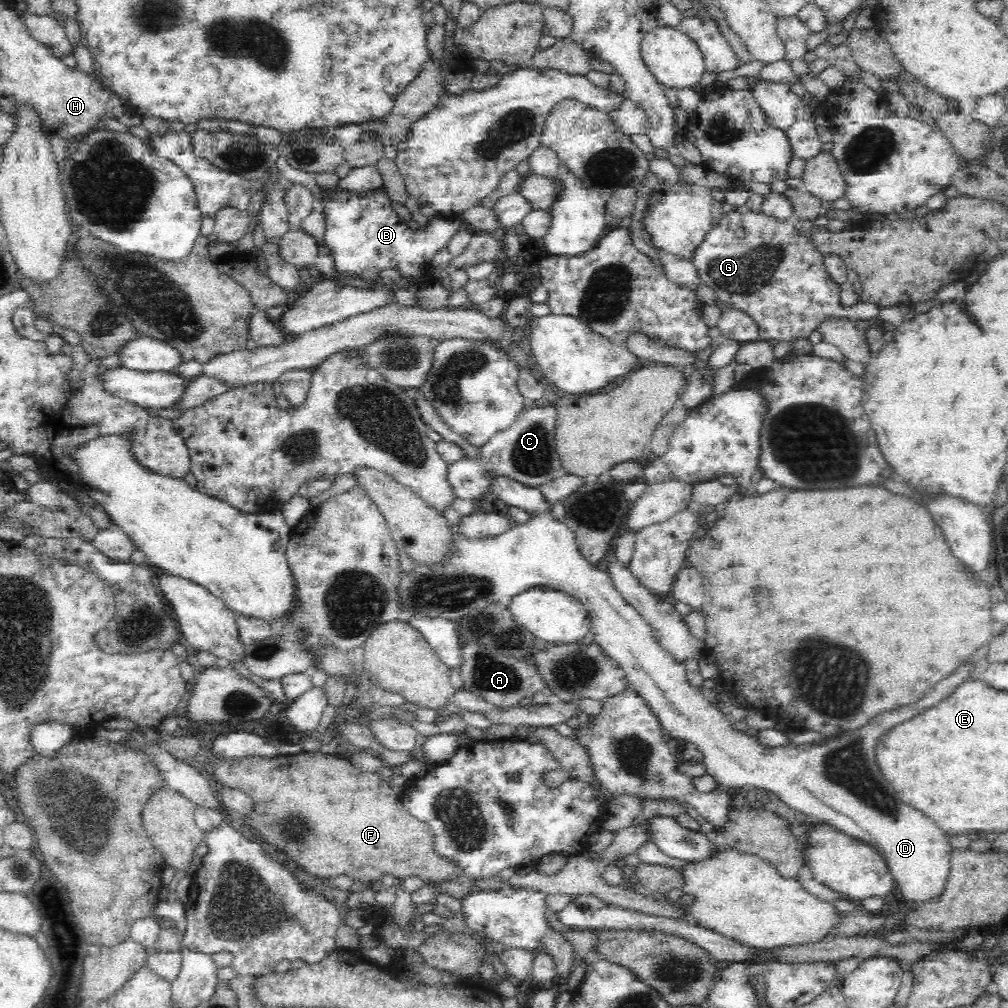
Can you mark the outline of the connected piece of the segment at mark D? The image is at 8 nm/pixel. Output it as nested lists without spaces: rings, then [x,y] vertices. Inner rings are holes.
[[[551,513],[540,514],[540,516],[530,515],[526,524],[515,525],[512,530],[480,540],[468,538],[466,535],[452,530],[449,545],[441,561],[416,563],[410,572],[400,570],[397,574],[397,601],[402,614],[399,620],[441,617],[456,622],[458,616],[462,618],[470,612],[476,612],[476,610],[486,608],[494,603],[502,605],[504,598],[512,598],[532,587],[550,587],[565,592],[584,605],[590,618],[590,631],[595,635],[595,641],[612,660],[622,667],[628,684],[632,684],[634,690],[646,701],[652,714],[656,715],[664,734],[694,745],[702,753],[702,763],[705,765],[706,774],[712,776],[718,785],[726,788],[769,790],[769,792],[774,792],[793,811],[808,815],[818,823],[826,825],[828,829],[834,829],[856,841],[864,842],[868,847],[872,846],[886,861],[892,877],[900,887],[904,900],[911,902],[913,906],[934,904],[934,902],[938,902],[940,896],[947,892],[947,885],[951,878],[950,859],[953,852],[949,836],[938,827],[932,818],[928,818],[928,815],[923,814],[916,807],[908,805],[896,794],[894,787],[882,776],[875,757],[876,744],[878,744],[878,738],[882,737],[882,734],[890,732],[894,726],[922,714],[924,710],[928,710],[928,708],[936,706],[938,702],[946,700],[948,696],[952,696],[952,692],[958,690],[958,686],[964,684],[964,681],[972,676],[974,665],[979,666],[981,663],[968,662],[965,664],[962,661],[952,674],[928,690],[918,702],[878,714],[878,717],[872,718],[866,726],[862,726],[856,732],[849,733],[848,731],[846,734],[840,735],[836,739],[831,740],[830,738],[824,743],[806,743],[798,746],[788,743],[786,746],[774,748],[762,746],[750,733],[734,730],[720,708],[709,702],[702,693],[690,685],[686,679],[685,667],[678,664],[657,645],[652,636],[650,625],[639,616],[639,612],[628,604],[624,595],[616,589],[610,573],[594,568],[594,565],[584,558],[575,543],[572,530],[564,522],[553,518]],[[830,756],[836,762],[836,770],[832,766],[832,778],[830,778]]]

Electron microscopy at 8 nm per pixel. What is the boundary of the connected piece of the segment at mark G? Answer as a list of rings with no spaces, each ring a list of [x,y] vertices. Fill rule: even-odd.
[[[741,209],[724,213],[722,218],[720,218],[720,222],[718,222],[718,224],[716,224],[716,226],[714,226],[708,234],[706,234],[702,244],[696,248],[692,263],[694,263],[694,267],[698,269],[698,275],[700,275],[700,279],[702,279],[703,284],[714,290],[717,298],[716,302],[722,302],[725,306],[740,309],[752,316],[752,319],[756,321],[759,328],[759,341],[774,339],[779,342],[785,341],[789,343],[791,341],[806,338],[810,336],[812,332],[817,332],[819,330],[818,326],[822,326],[822,324],[824,324],[824,320],[830,320],[830,318],[835,318],[835,320],[847,318],[853,323],[856,321],[861,321],[871,324],[877,322],[878,314],[880,314],[880,310],[882,310],[882,306],[874,302],[861,302],[852,306],[842,305],[842,303],[840,303],[841,285],[838,284],[838,282],[834,282],[834,280],[830,277],[830,274],[826,271],[826,266],[824,265],[824,255],[816,249],[814,245],[812,245],[810,238],[800,235],[799,230],[795,227],[795,222],[781,221],[780,219],[765,215],[763,212],[755,213]]]

